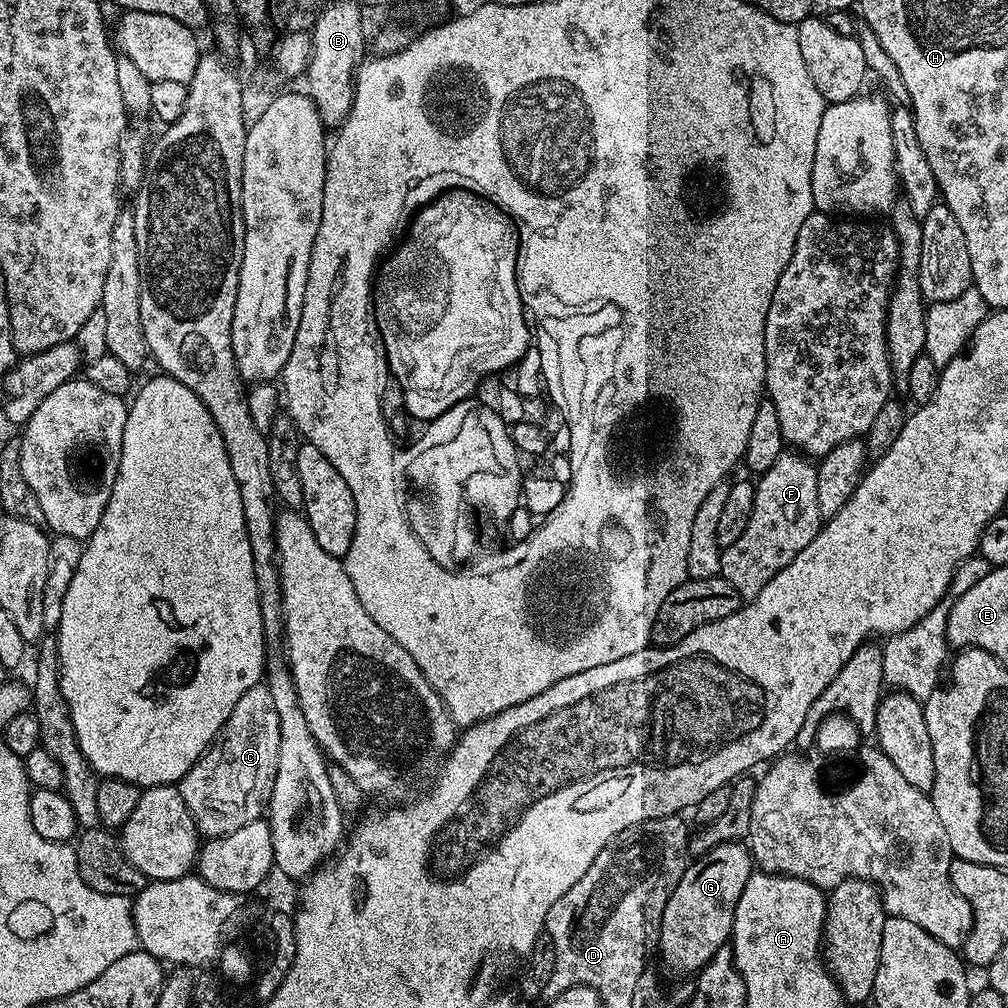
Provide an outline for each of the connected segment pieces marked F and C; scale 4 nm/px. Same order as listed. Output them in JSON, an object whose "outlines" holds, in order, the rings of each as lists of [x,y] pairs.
{"outlines":[[[[785,450],[774,462],[770,470],[759,473],[755,481],[756,493],[754,494],[754,510],[750,510],[750,522],[746,522],[746,530],[742,530],[738,542],[734,542],[729,548],[723,549],[720,554],[720,575],[734,590],[738,590],[741,601],[747,602],[754,599],[814,538],[819,534],[822,527],[822,517],[818,510],[818,474],[816,473],[816,464],[809,457],[795,451]]],[[[261,682],[250,686],[238,706],[230,710],[230,718],[222,726],[209,748],[190,766],[190,770],[180,779],[179,790],[190,814],[194,818],[201,837],[225,836],[234,830],[242,830],[246,822],[254,822],[265,815],[266,805],[274,790],[274,778],[278,774],[278,745],[282,743],[282,733],[278,727],[278,713],[268,689],[267,683]]]]}

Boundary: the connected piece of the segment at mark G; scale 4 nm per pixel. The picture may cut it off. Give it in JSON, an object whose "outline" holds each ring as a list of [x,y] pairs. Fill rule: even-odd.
{"outline":[[[743,843],[723,844],[716,846],[704,856],[695,857],[688,869],[682,874],[678,886],[674,886],[674,894],[670,894],[670,902],[666,902],[666,910],[660,923],[658,956],[672,972],[689,972],[695,974],[714,958],[718,949],[729,943],[734,926],[734,910],[738,906],[738,898],[742,898],[742,890],[746,890],[746,882],[754,871],[751,851]]]}

